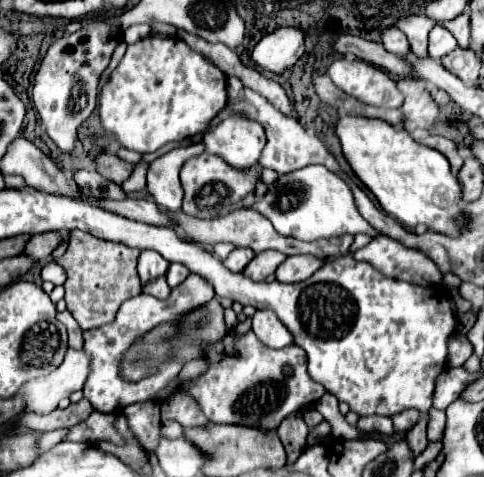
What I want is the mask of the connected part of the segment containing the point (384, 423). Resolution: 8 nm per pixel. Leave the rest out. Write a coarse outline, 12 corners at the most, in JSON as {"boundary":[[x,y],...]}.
{"boundary":[[364,416],[360,432],[390,436],[392,420],[384,416]]}

